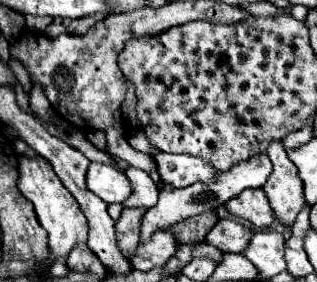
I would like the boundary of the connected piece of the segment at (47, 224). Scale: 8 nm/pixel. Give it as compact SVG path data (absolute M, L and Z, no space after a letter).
M21 155L17 171L19 171L17 189L21 191L21 195L25 199L29 199L33 203L41 227L49 233L51 263L57 257L69 255L73 245L85 243L87 241L87 219L85 219L79 203L75 201L75 197L63 187L63 183L59 183L59 177L55 175L55 171L51 171L51 165L47 163L47 159L43 159L41 155L35 155L35 157Z

